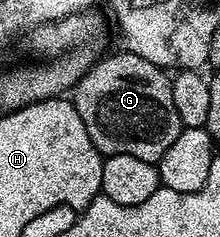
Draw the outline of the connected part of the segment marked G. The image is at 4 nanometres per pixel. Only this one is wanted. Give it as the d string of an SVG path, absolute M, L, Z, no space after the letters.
M124 49L118 51L118 55L109 55L90 66L85 76L72 88L72 105L87 129L87 137L91 137L102 156L130 155L139 157L139 161L156 163L163 153L167 153L167 149L171 149L182 129L181 118L175 109L175 97L171 97L173 84L170 76L151 61Z

